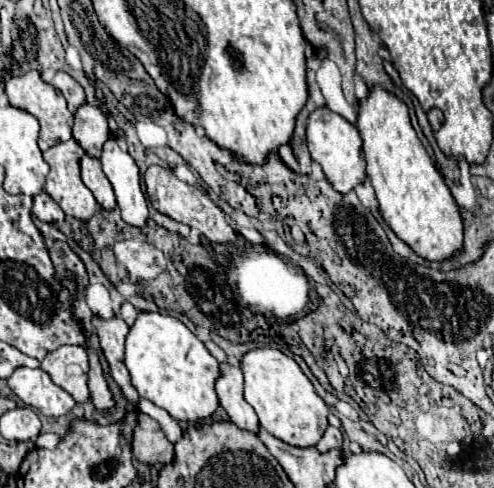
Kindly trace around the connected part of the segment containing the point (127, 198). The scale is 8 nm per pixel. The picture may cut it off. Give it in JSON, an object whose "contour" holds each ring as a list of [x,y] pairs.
{"contour":[[[115,140],[105,142],[99,160],[103,164],[105,176],[115,190],[123,222],[135,228],[143,228],[149,220],[149,210],[145,194],[141,192],[141,176],[135,160],[123,152]]]}

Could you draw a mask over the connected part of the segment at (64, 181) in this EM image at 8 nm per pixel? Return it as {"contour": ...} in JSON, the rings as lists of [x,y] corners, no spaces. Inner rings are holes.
{"contour":[[[69,140],[69,142],[61,142],[61,144],[55,144],[53,148],[45,150],[43,152],[43,158],[45,162],[51,166],[51,172],[47,176],[47,184],[45,184],[45,192],[61,206],[61,210],[71,216],[71,218],[77,218],[77,220],[89,220],[97,210],[99,210],[99,204],[95,202],[91,190],[83,184],[81,180],[81,168],[79,168],[79,162],[81,162],[81,156],[85,152],[81,152],[81,146],[75,142],[75,140]]]}

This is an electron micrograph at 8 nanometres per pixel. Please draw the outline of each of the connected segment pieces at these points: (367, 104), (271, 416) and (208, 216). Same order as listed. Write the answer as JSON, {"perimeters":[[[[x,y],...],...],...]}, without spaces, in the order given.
{"perimeters":[[[[383,88],[369,90],[369,96],[359,102],[359,118],[357,118],[357,130],[363,138],[363,154],[367,162],[367,178],[375,188],[375,196],[379,200],[381,216],[389,224],[389,228],[421,258],[429,262],[443,262],[453,258],[463,248],[463,218],[461,212],[443,180],[443,176],[437,172],[433,160],[425,152],[421,140],[417,138],[407,106],[395,98],[393,94],[385,92]]],[[[257,348],[241,358],[241,370],[245,376],[245,400],[255,408],[265,430],[297,448],[317,446],[329,426],[329,408],[299,364],[275,348]]],[[[149,166],[145,172],[145,188],[147,188],[147,198],[155,210],[177,222],[197,228],[211,244],[227,244],[235,240],[235,230],[225,222],[225,214],[215,206],[215,202],[207,196],[207,192],[201,186],[191,186],[179,180],[171,168]]]]}

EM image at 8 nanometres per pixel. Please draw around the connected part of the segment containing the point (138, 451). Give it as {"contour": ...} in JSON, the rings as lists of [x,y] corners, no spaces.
{"contour":[[[139,414],[139,424],[133,436],[133,456],[135,460],[151,466],[165,466],[173,462],[173,444],[165,438],[159,424],[147,414]]]}

